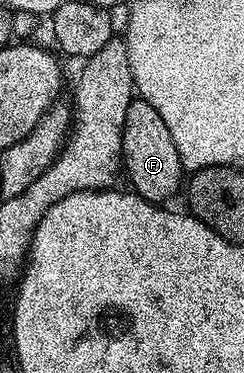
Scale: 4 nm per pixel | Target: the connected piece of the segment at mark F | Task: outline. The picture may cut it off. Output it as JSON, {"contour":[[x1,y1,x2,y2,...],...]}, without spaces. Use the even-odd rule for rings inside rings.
{"contour":[[135,98,129,104,127,118,123,126,123,146,121,147,123,168,129,171,132,191,153,204,164,205,177,191,183,188,183,169,175,140,167,130,167,125,158,110,142,98]]}

